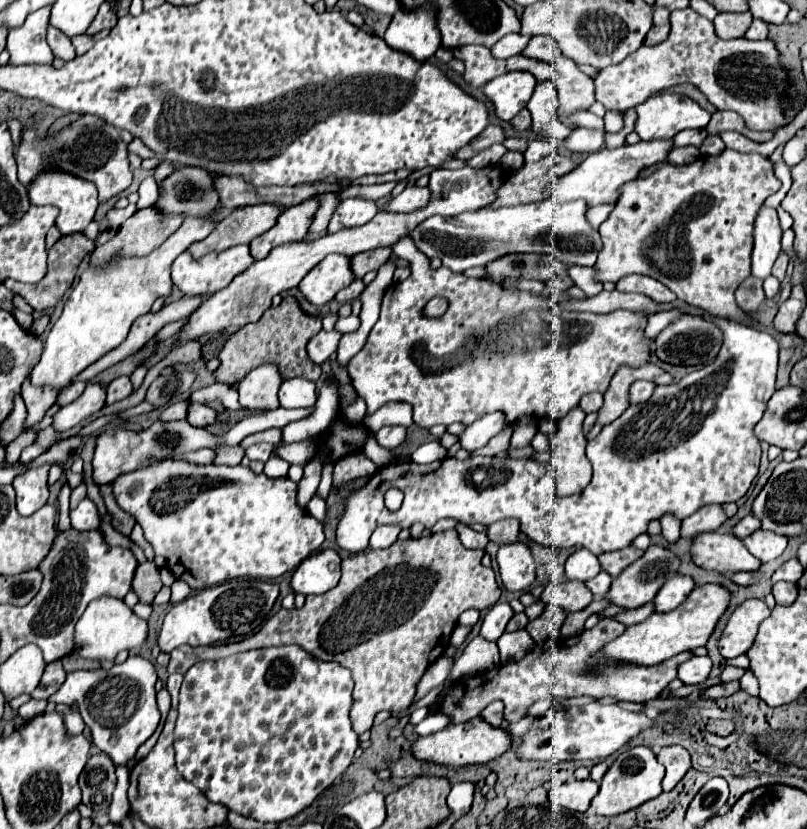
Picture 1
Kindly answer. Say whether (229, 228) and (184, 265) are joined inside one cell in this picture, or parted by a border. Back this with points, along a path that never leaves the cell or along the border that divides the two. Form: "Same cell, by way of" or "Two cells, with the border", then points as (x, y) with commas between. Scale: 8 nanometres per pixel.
Two cells, with the border (186, 252), (195, 260), (198, 260), (210, 253), (219, 253), (241, 244), (249, 244)

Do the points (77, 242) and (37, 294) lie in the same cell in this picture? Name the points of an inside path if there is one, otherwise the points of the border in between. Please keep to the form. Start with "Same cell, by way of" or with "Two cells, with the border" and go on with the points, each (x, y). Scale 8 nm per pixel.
Same cell, by way of (61, 268)

